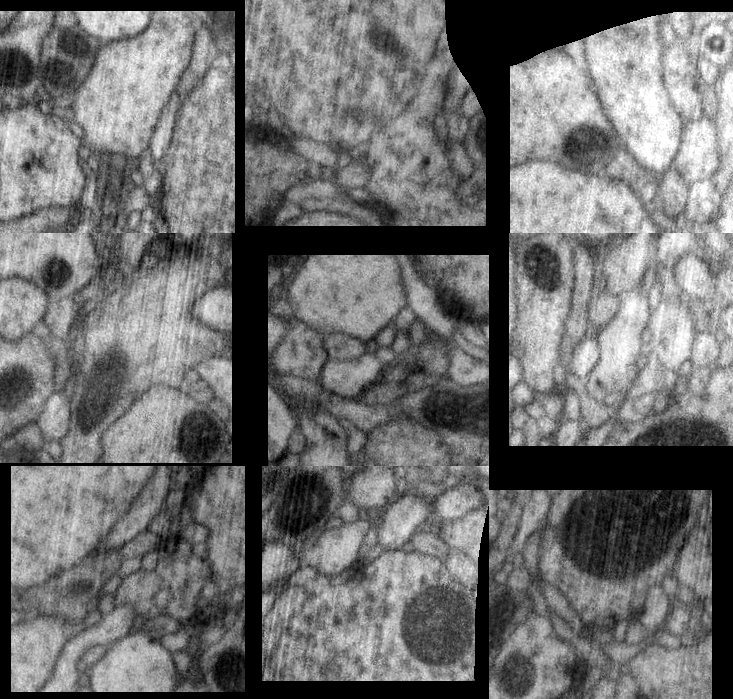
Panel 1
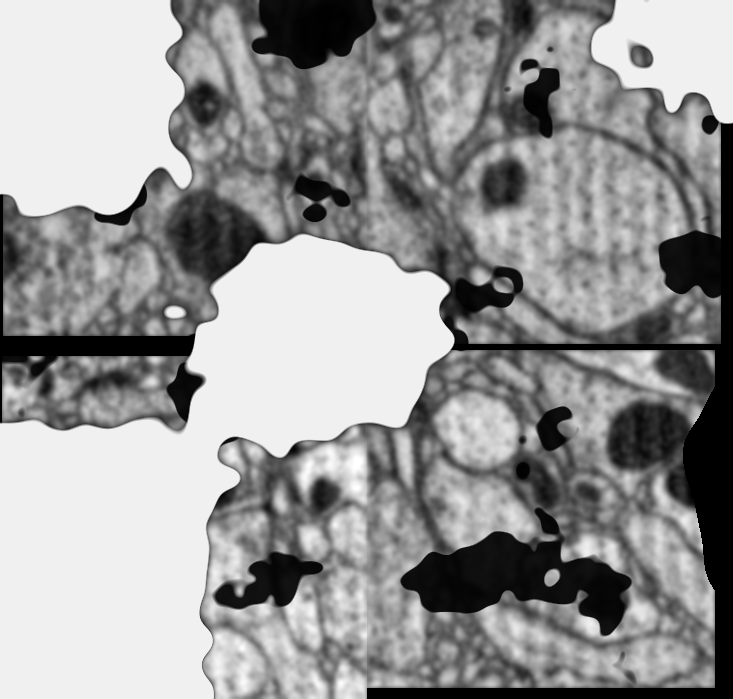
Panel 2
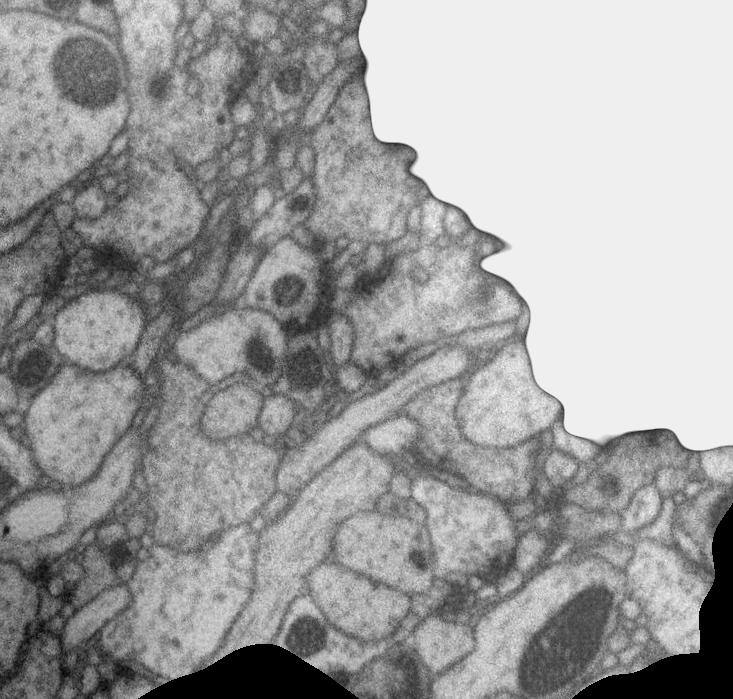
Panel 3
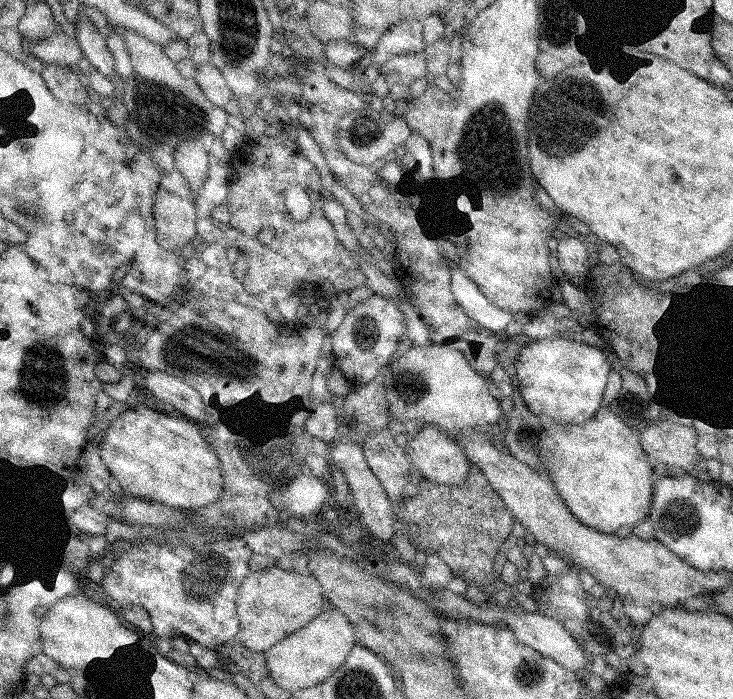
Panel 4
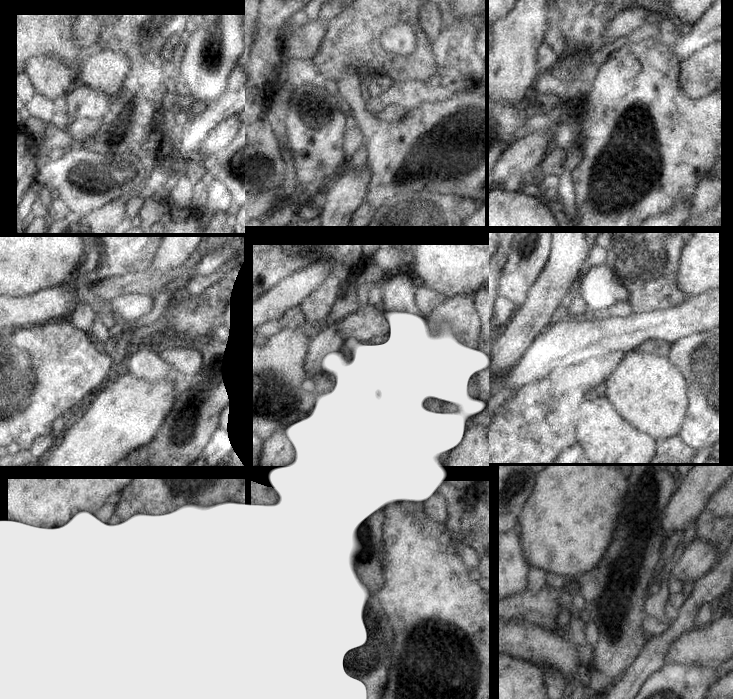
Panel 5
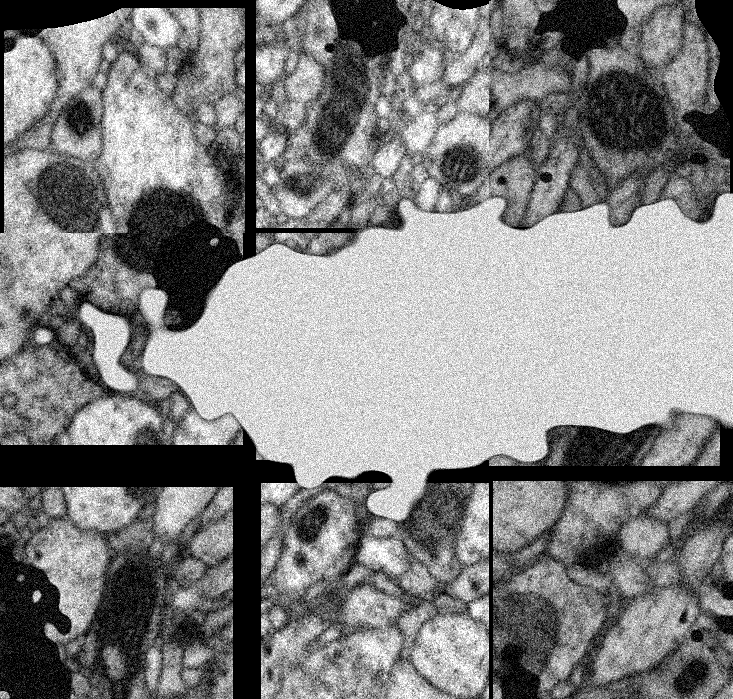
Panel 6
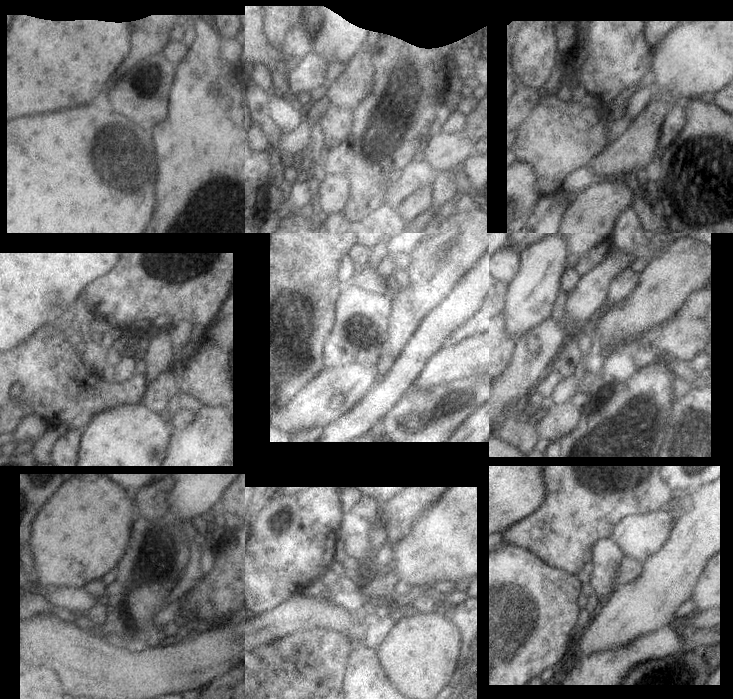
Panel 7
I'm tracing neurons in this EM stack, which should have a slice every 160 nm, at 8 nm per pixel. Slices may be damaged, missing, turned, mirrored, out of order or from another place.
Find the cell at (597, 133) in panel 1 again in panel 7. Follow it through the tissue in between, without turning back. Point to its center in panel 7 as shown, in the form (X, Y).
(60, 51)

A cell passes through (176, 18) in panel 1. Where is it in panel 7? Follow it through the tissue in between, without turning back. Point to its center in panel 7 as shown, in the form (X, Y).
(82, 533)

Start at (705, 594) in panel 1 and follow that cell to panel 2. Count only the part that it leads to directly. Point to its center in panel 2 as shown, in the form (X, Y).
(143, 274)

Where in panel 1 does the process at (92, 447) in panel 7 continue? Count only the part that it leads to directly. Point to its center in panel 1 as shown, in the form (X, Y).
(133, 682)

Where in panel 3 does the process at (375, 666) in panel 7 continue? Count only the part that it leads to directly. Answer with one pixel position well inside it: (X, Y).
(360, 608)

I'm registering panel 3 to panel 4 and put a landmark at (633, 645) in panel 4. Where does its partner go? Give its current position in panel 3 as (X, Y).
(34, 603)

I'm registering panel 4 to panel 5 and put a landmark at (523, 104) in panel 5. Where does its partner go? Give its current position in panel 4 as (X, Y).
(149, 321)

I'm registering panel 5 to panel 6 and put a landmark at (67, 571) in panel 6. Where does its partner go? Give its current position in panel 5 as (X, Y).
(567, 509)

